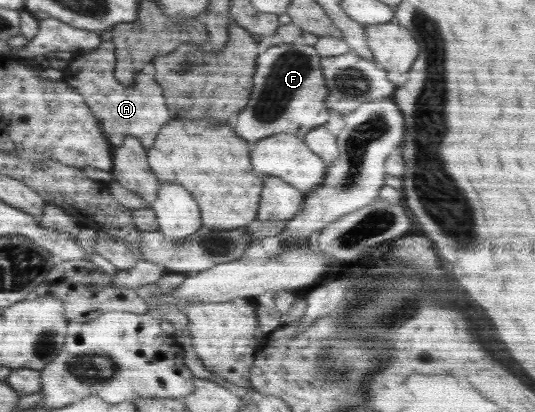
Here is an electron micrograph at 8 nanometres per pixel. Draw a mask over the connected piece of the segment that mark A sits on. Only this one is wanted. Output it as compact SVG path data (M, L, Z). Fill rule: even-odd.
M105 37L99 47L95 47L91 54L75 55L70 64L81 63L83 69L79 69L77 75L65 79L69 86L83 94L85 104L89 106L91 114L99 120L101 130L110 143L115 146L123 145L125 137L137 137L141 145L149 149L155 143L155 137L163 125L173 117L167 108L167 102L161 86L154 80L151 71L142 70L135 75L133 85L119 83L113 71L116 67L114 44Z

